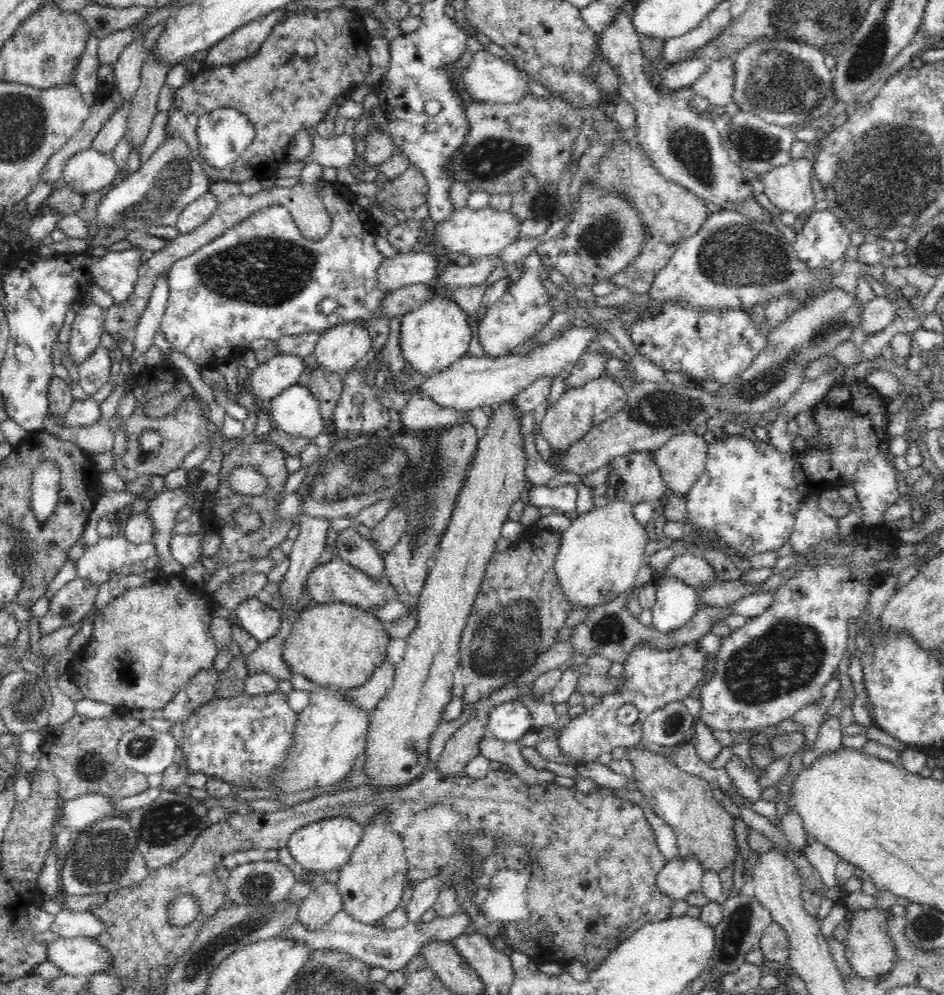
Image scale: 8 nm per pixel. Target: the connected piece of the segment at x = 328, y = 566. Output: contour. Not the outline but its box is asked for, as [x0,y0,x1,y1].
[305,558,397,610]

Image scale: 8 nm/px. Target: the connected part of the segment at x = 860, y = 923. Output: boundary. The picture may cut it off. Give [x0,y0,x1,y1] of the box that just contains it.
[844,906,896,979]

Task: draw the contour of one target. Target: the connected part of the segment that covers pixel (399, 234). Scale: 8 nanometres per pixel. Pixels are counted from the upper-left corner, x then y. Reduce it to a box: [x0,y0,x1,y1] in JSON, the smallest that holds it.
[386,204,430,254]

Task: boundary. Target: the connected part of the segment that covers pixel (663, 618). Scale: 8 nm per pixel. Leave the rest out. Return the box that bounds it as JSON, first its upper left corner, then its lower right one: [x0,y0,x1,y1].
[651,576,702,632]

